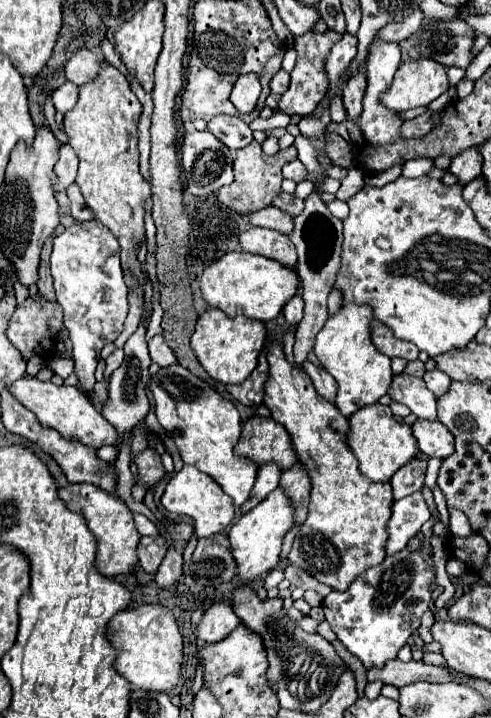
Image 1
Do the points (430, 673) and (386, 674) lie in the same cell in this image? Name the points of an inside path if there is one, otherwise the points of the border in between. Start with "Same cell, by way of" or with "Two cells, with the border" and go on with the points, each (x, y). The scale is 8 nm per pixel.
Same cell, by way of (408, 673)

